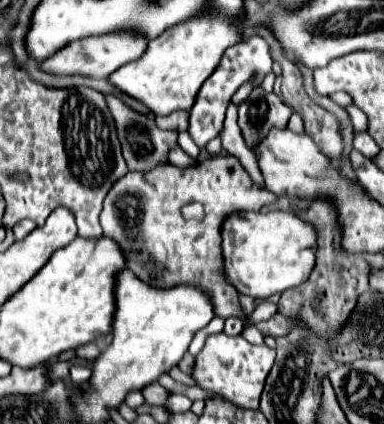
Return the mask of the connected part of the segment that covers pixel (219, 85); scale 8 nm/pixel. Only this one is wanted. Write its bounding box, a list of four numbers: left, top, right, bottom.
[187,37,271,147]

